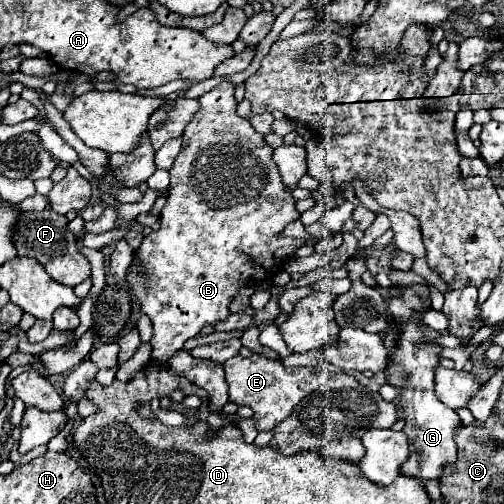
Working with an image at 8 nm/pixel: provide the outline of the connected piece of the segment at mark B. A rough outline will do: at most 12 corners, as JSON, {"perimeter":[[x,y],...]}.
{"perimeter":[[234,86],[198,98],[128,284],[152,362],[304,240]]}

